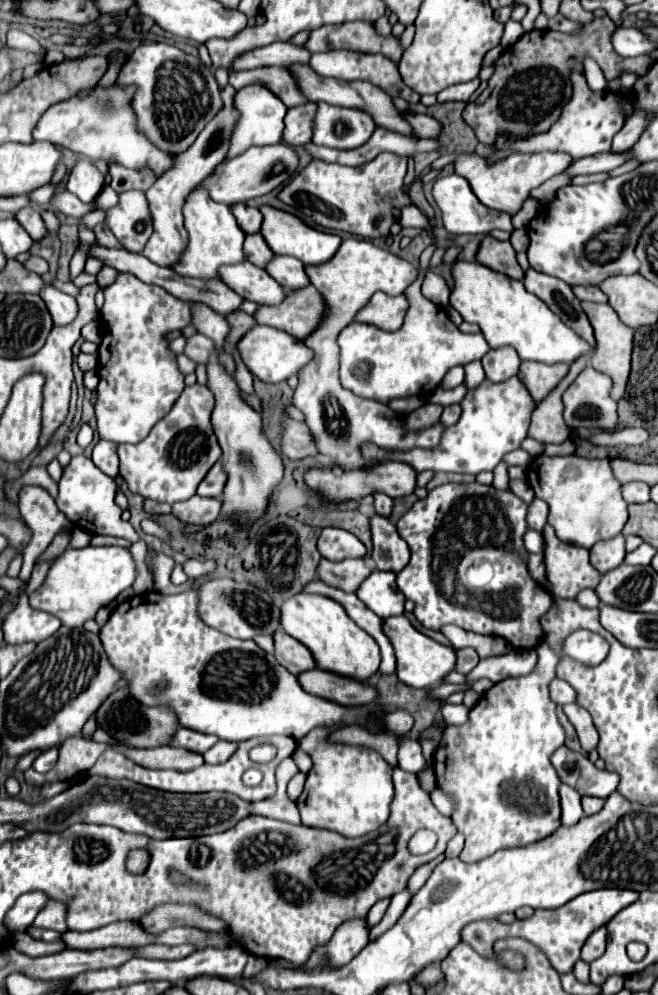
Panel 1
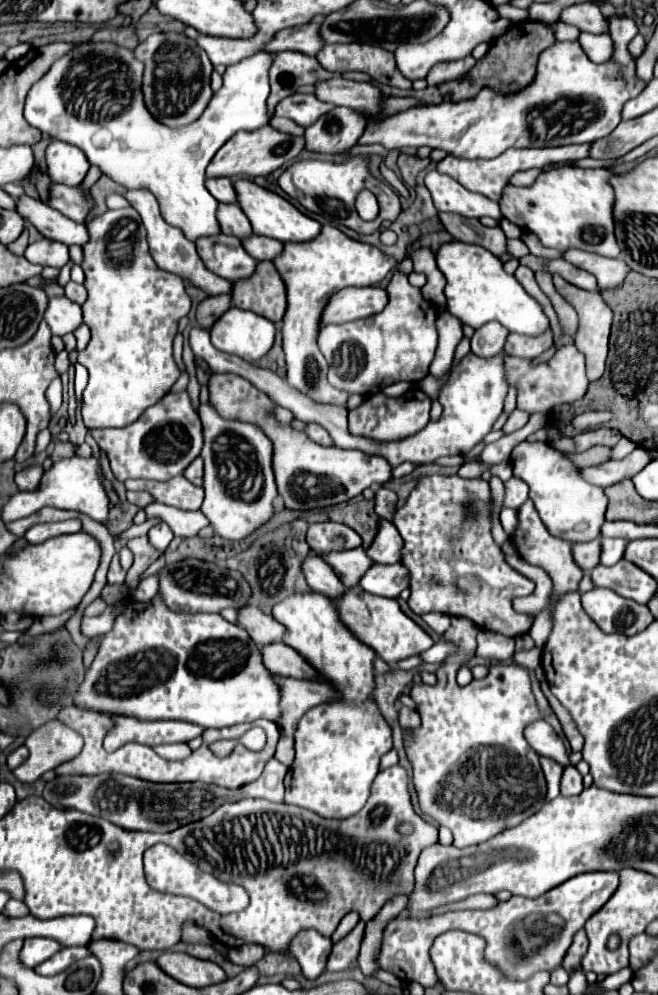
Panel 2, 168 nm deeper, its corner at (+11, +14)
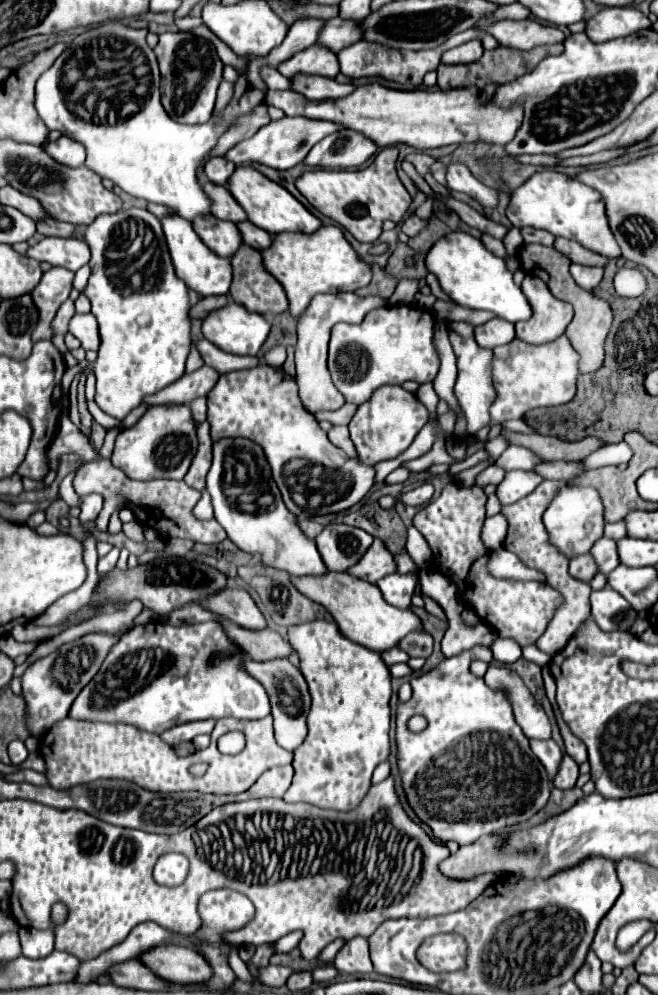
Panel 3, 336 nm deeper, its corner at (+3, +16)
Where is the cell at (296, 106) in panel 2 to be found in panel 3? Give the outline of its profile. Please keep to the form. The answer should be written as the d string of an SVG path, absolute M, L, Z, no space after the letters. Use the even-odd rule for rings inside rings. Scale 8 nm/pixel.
M364 84L358 86L348 98L342 100L322 100L322 102L312 102L306 100L302 94L298 92L276 92L270 90L266 94L266 104L276 106L280 110L284 110L286 116L304 116L304 118L316 118L316 120L330 120L336 124L342 124L346 128L354 128L362 134L366 134L370 140L374 140L376 146L384 148L384 146L394 146L398 142L406 142L414 148L438 148L438 146L448 146L448 144L460 144L460 142L468 142L470 138L474 140L484 140L490 144L506 144L506 140L510 140L510 136L514 136L514 132L518 130L518 124L522 122L522 108L494 108L490 102L486 102L484 106L478 104L478 92L474 92L474 88L456 88L454 92L442 92L442 90L392 90L380 84Z

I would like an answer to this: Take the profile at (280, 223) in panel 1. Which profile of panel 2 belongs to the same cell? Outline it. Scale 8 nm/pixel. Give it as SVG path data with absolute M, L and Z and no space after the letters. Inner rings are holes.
M238 178L234 182L234 190L236 190L236 202L242 208L242 212L248 216L254 234L268 236L268 238L274 238L280 242L308 242L318 236L320 224L316 220L304 216L296 206L292 206L282 196L278 196L250 180L244 180L244 178Z

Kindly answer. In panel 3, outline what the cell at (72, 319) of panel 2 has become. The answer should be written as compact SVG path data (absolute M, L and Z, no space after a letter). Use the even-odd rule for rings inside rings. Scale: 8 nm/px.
M74 314L70 324L68 324L68 332L74 334L80 342L84 350L98 350L98 326L96 326L96 318L94 314Z

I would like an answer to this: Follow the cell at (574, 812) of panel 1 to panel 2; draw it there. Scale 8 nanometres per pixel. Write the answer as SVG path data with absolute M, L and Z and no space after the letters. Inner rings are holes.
M542 756L540 758L544 776L546 776L546 784L548 784L548 792L546 792L546 800L554 800L560 794L560 778L562 778L562 766L558 762L554 762L552 758Z

